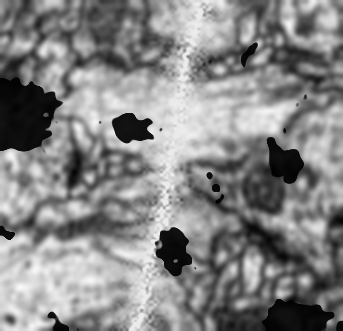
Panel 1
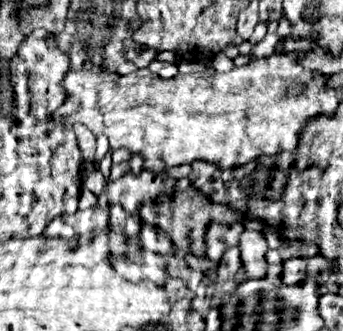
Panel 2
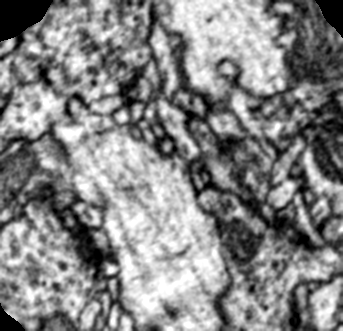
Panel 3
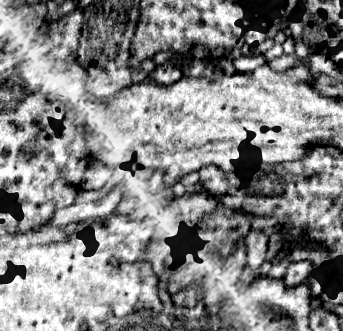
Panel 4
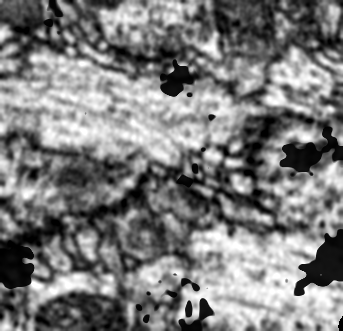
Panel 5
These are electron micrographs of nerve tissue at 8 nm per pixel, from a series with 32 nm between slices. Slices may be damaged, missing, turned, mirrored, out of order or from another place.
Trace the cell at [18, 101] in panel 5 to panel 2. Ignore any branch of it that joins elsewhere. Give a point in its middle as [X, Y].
[226, 118]

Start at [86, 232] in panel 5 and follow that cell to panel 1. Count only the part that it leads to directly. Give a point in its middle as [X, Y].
[252, 260]

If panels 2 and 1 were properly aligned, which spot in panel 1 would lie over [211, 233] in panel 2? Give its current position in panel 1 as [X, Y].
[219, 240]

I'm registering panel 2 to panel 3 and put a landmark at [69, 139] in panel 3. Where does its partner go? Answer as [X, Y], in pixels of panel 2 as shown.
[88, 88]

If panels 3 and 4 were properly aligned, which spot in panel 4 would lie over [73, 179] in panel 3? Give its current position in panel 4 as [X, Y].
[136, 82]

